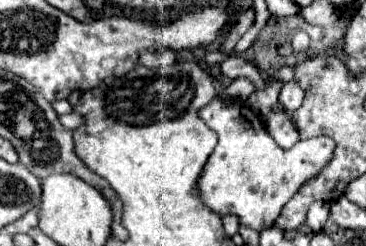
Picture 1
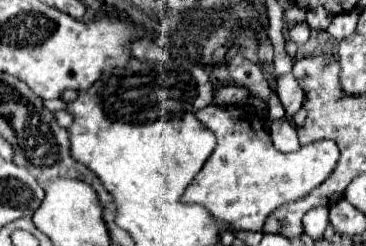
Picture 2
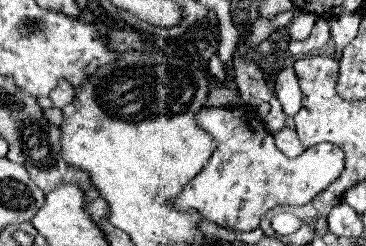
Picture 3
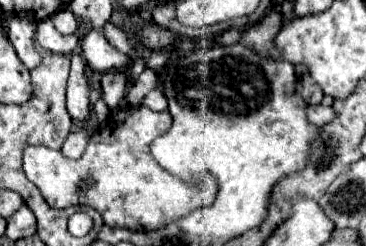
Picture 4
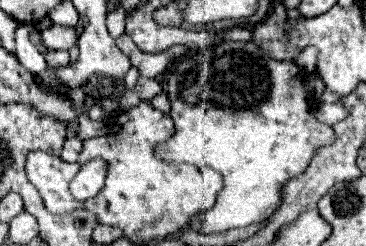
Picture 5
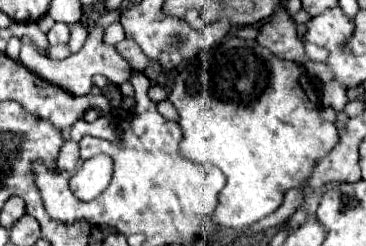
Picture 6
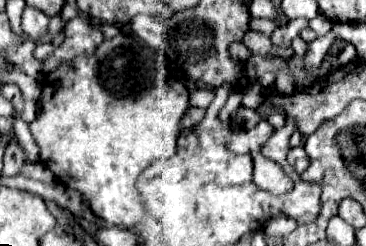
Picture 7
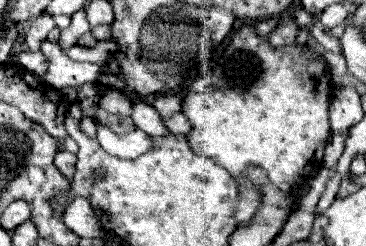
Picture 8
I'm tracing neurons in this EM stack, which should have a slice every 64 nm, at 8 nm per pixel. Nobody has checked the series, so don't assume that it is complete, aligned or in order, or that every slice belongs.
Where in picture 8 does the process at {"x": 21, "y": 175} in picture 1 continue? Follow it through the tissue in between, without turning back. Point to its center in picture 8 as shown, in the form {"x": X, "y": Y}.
{"x": 357, "y": 225}

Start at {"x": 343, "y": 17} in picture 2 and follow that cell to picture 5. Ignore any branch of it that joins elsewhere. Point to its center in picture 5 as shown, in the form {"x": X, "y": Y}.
{"x": 28, "y": 56}

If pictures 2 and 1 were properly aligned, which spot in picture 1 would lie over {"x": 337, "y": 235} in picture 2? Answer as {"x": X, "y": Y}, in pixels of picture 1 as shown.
{"x": 337, "y": 235}

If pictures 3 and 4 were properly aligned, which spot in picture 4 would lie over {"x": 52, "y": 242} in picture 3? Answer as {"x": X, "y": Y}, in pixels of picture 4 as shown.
{"x": 313, "y": 242}

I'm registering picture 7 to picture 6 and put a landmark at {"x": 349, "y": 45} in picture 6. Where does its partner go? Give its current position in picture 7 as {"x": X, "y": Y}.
{"x": 16, "y": 45}

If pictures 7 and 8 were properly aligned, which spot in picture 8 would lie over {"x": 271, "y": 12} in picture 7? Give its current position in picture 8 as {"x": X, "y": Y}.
{"x": 94, "y": 12}

